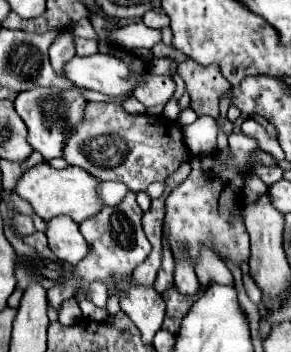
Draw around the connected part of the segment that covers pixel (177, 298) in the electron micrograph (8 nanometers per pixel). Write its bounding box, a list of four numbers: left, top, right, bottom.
[163,286,205,334]

